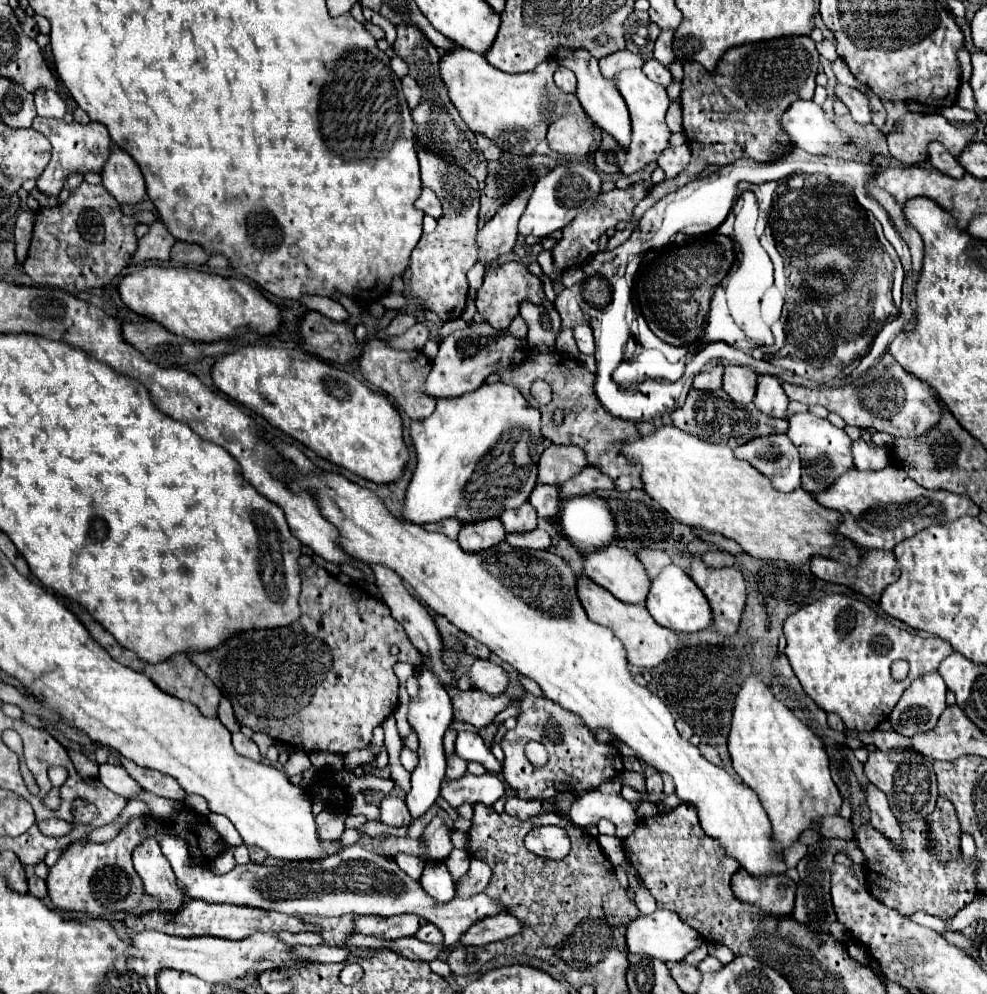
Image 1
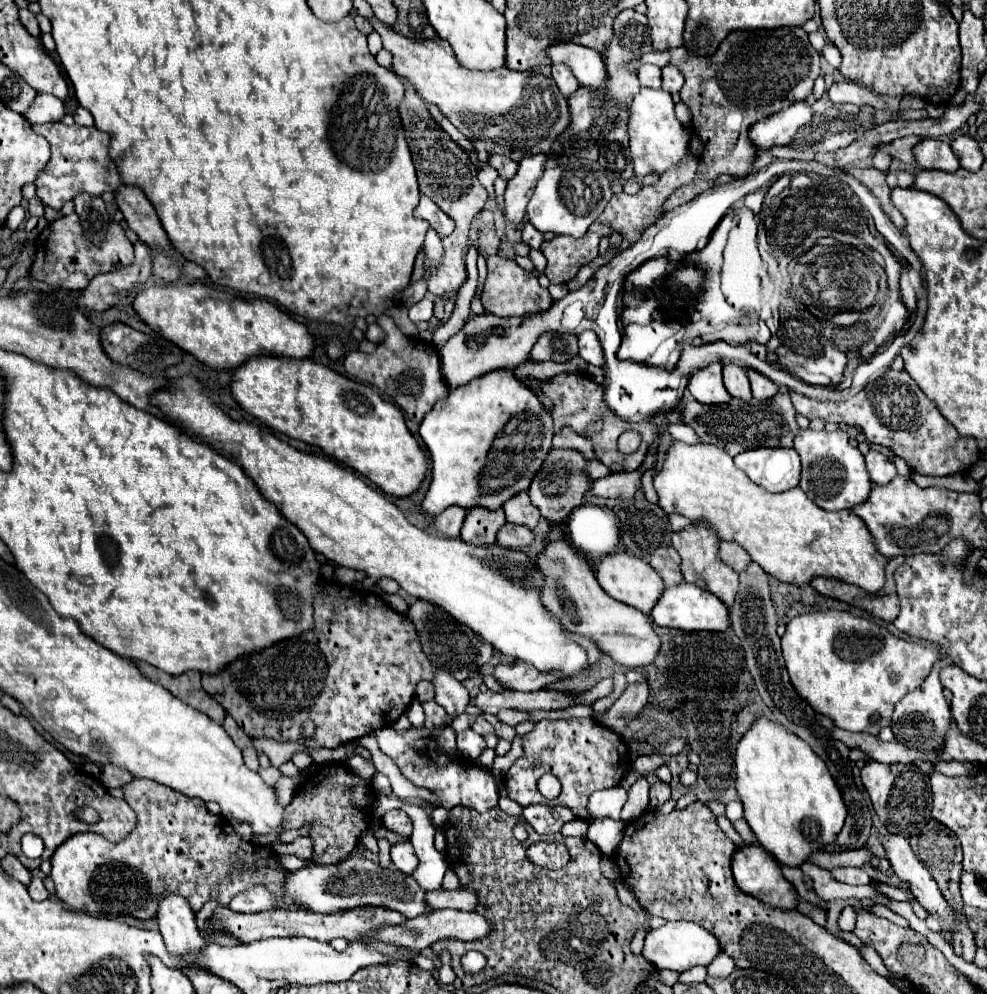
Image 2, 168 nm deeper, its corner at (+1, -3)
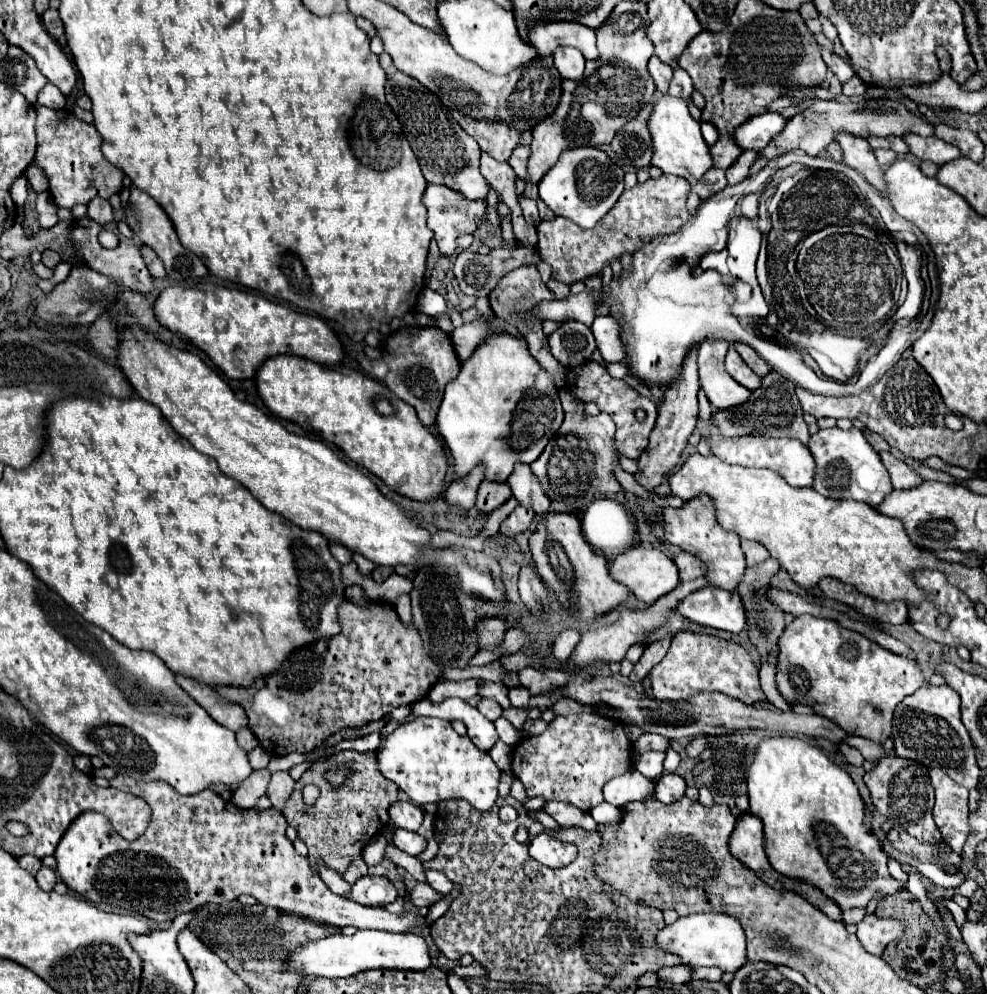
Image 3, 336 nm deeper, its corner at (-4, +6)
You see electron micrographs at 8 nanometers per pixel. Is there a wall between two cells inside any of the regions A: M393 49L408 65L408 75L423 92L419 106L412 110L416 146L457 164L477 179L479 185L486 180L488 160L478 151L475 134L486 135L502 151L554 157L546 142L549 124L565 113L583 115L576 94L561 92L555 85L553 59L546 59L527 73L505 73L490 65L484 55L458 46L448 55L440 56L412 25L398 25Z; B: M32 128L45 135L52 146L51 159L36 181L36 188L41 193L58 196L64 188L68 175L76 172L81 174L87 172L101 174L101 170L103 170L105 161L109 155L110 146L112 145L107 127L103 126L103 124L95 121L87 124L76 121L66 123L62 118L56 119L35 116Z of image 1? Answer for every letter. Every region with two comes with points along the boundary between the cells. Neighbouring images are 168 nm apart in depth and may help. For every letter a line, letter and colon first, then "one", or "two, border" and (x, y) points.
A: two, border (442, 57), (439, 61), (439, 75), (446, 86), (448, 97), (466, 126), (474, 134)
B: one

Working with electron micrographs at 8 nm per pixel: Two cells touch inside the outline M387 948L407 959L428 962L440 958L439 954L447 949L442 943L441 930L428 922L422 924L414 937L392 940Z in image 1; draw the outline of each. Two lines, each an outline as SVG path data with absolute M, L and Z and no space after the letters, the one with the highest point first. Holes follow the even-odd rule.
M428 922L422 924L417 934L415 934L415 938L429 944L439 944L439 942L442 942L441 930L438 930L437 927Z
M415 936L392 940L390 946L387 948L396 951L407 959L428 962L440 958L439 954L447 949L445 948L445 944L442 942L439 942L439 944L429 944L420 941L415 938Z

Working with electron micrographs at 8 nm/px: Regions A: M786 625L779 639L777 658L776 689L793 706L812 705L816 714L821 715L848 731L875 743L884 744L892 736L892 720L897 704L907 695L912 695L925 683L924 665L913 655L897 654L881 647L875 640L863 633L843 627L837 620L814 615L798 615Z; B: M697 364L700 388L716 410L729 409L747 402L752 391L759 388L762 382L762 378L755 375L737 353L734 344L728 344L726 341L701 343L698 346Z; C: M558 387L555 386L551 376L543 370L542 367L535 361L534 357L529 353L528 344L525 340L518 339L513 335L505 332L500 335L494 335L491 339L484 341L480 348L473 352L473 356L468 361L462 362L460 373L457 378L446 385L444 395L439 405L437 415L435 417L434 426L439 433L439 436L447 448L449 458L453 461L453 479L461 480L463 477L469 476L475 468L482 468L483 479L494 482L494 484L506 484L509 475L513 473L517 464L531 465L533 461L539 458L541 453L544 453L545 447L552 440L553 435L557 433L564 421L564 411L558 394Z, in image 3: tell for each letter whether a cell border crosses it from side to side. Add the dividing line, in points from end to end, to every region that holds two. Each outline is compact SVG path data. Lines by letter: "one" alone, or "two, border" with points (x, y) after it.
A: one
B: two, border (730, 344), (724, 356), (725, 370), (734, 380), (751, 392)
C: one

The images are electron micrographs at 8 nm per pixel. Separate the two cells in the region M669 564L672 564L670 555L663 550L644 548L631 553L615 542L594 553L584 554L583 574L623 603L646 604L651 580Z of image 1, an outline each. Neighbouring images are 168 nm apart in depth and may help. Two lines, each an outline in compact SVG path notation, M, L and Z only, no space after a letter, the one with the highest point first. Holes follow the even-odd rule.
M617 542L609 544L608 547L603 547L599 551L594 551L594 553L584 554L583 574L623 603L646 604L651 580L643 568L643 564L637 559L636 553L631 553L618 546Z
M640 549L636 551L636 557L641 561L641 564L643 564L649 580L657 578L657 575L660 574L663 567L672 564L670 555L658 549Z

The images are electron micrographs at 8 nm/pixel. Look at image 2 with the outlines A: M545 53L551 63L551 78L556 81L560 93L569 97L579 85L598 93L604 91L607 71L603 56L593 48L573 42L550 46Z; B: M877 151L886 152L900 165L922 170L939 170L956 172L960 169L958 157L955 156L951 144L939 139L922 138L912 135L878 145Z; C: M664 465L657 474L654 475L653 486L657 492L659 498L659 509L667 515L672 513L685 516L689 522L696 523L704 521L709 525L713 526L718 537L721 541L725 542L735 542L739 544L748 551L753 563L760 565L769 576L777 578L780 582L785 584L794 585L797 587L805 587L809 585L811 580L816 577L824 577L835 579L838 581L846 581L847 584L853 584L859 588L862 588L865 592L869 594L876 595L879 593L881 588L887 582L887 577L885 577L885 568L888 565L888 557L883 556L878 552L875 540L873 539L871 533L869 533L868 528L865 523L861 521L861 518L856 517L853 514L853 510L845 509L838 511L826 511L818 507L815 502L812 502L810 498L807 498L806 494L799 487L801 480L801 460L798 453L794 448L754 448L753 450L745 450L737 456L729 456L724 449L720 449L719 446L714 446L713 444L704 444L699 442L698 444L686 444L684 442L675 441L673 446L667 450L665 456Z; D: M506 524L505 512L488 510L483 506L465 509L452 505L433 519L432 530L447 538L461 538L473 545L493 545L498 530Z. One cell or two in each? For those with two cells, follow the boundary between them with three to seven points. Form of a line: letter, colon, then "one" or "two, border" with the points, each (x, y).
A: two, border (551, 63), (560, 62), (565, 64), (579, 84)
B: two, border (922, 139), (911, 149), (915, 165)
C: two, border (733, 457), (732, 461), (740, 469), (755, 483), (769, 491), (778, 492), (798, 487)
D: two, border (468, 509), (460, 528), (460, 537)

